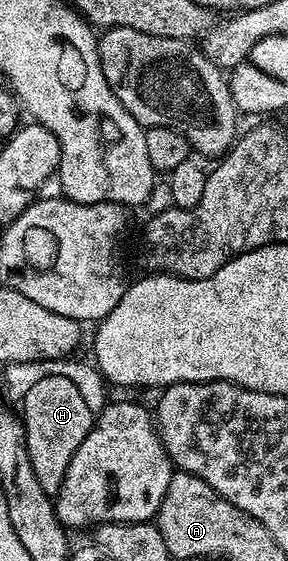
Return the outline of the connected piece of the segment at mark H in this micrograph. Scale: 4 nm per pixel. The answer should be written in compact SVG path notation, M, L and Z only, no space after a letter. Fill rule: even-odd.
M45 376L45 380L37 380L37 384L33 384L29 392L25 392L21 409L29 464L33 464L33 472L41 488L45 488L47 494L58 495L65 480L65 472L69 472L69 464L77 448L81 448L85 436L89 436L96 415L89 408L89 404L85 404L77 384L73 384L73 380L65 376Z

